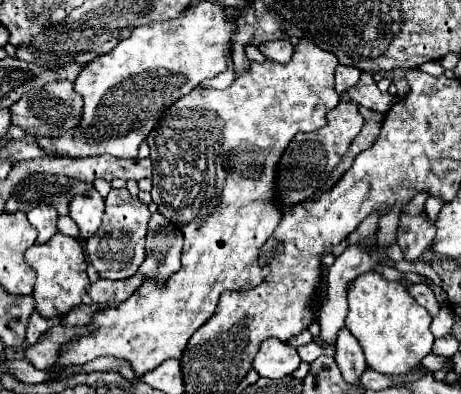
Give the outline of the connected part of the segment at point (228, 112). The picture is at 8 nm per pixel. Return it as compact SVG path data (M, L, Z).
M299 40L287 64L271 60L265 60L263 64L251 62L251 66L243 70L229 88L195 88L163 112L159 124L147 138L151 160L155 160L151 198L159 206L159 212L179 226L185 236L181 254L183 266L165 282L163 288L157 288L153 280L147 280L147 284L117 308L95 312L89 322L91 332L61 348L55 372L69 366L83 366L101 356L113 356L129 362L135 376L141 378L161 362L181 358L187 340L215 314L219 296L225 290L241 292L261 284L267 272L257 264L259 250L281 222L281 210L275 206L277 162L297 132L319 130L327 124L325 114L339 104L339 94L333 88L337 64L335 54L321 50L309 40Z

